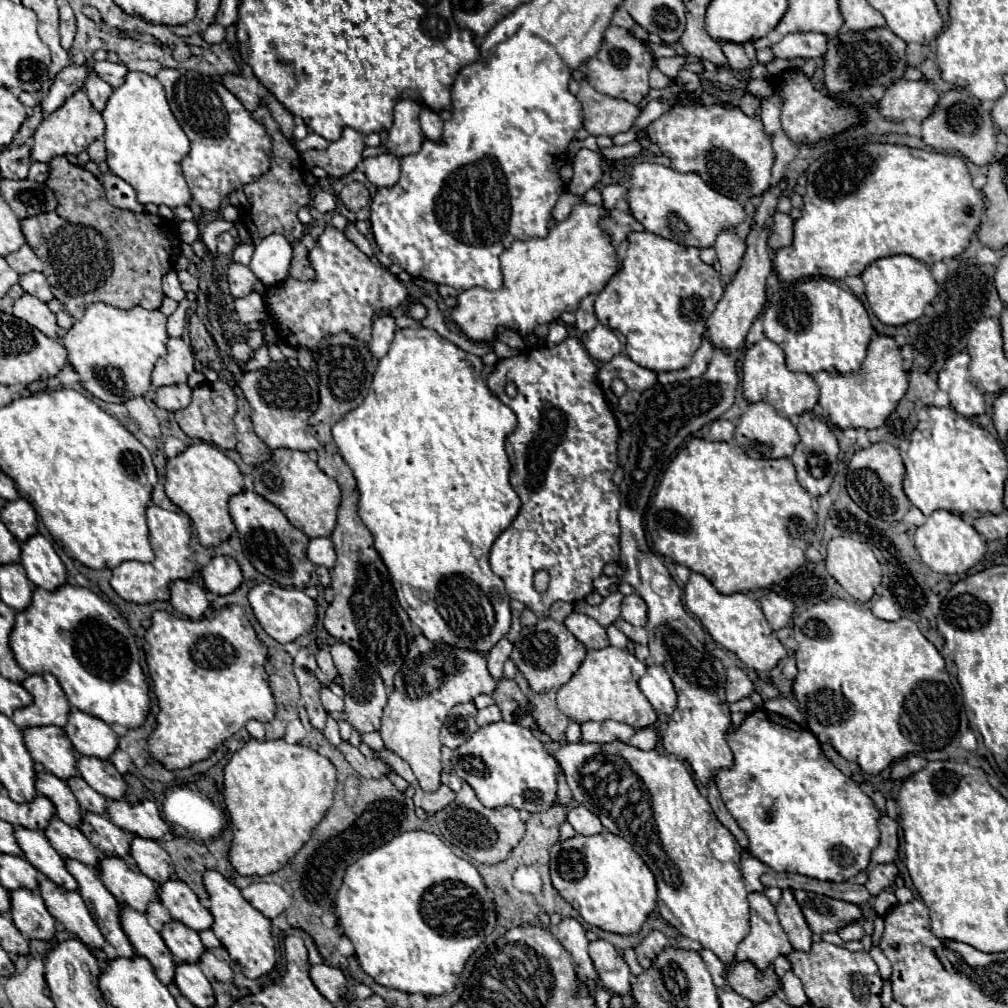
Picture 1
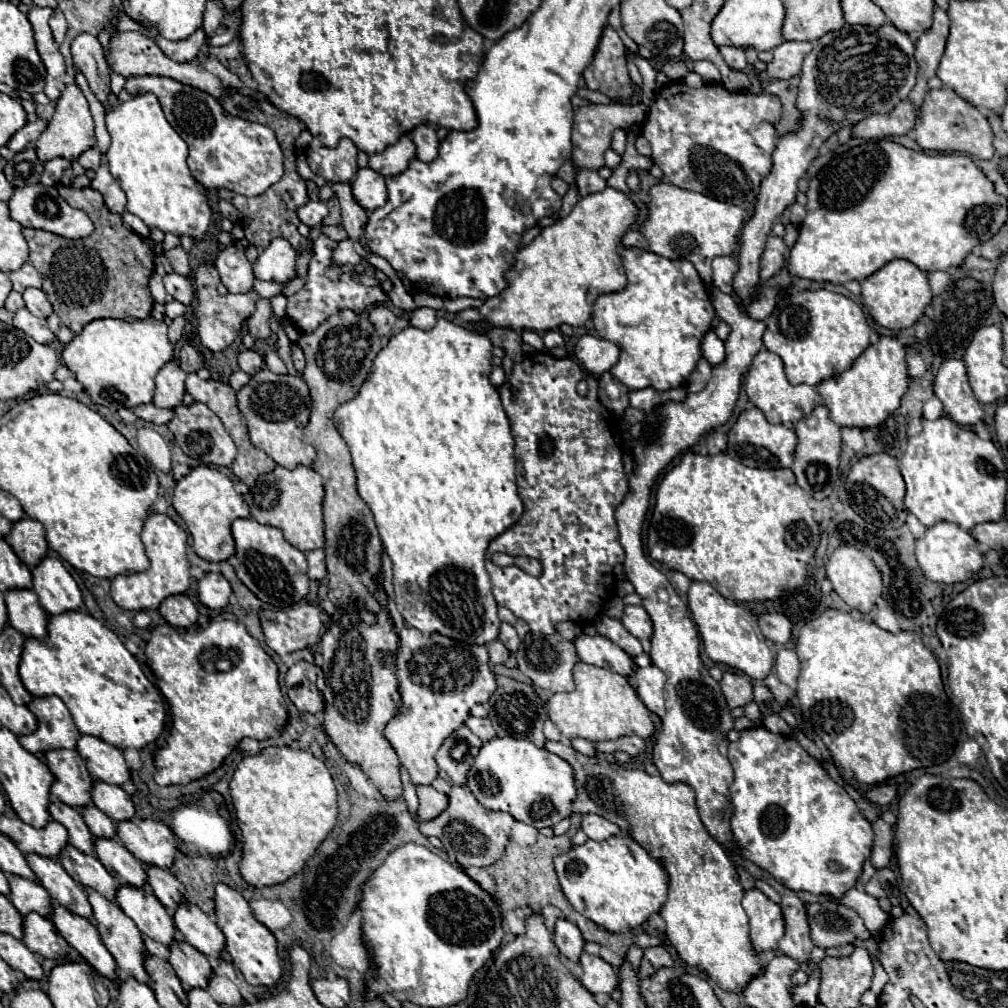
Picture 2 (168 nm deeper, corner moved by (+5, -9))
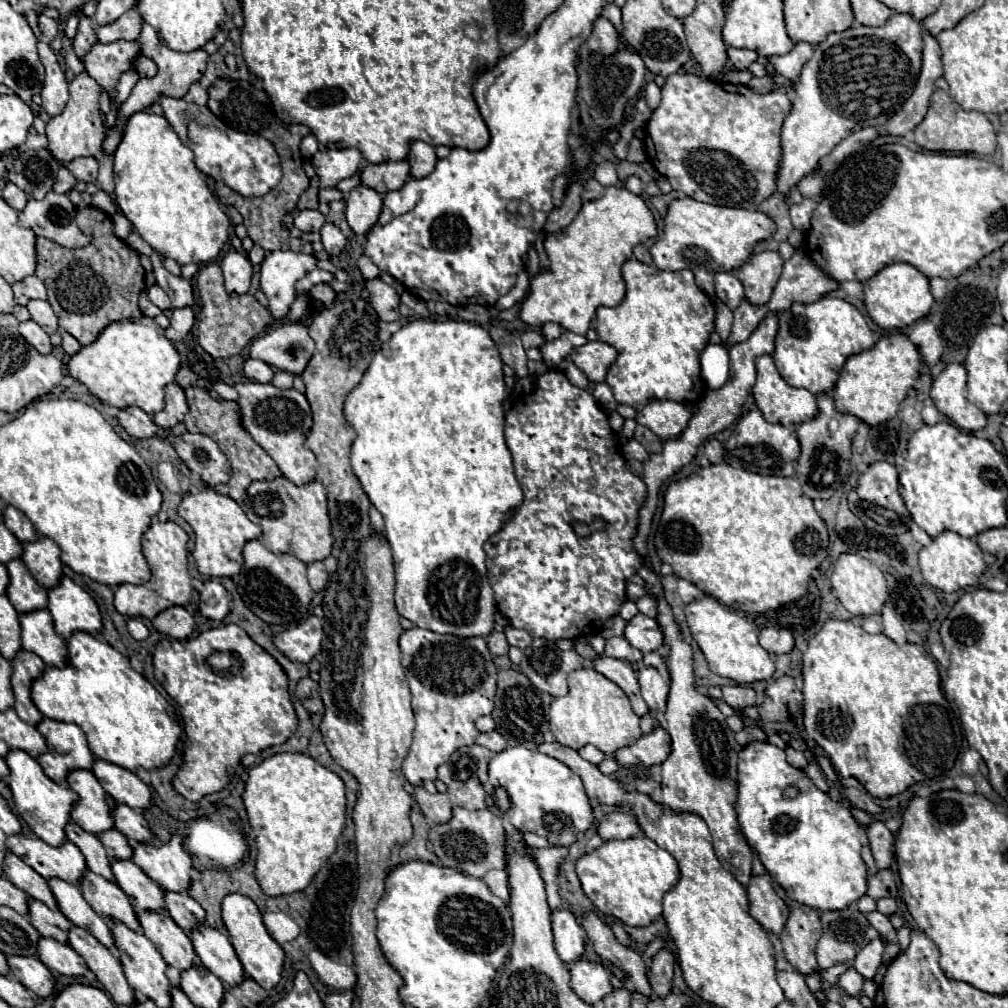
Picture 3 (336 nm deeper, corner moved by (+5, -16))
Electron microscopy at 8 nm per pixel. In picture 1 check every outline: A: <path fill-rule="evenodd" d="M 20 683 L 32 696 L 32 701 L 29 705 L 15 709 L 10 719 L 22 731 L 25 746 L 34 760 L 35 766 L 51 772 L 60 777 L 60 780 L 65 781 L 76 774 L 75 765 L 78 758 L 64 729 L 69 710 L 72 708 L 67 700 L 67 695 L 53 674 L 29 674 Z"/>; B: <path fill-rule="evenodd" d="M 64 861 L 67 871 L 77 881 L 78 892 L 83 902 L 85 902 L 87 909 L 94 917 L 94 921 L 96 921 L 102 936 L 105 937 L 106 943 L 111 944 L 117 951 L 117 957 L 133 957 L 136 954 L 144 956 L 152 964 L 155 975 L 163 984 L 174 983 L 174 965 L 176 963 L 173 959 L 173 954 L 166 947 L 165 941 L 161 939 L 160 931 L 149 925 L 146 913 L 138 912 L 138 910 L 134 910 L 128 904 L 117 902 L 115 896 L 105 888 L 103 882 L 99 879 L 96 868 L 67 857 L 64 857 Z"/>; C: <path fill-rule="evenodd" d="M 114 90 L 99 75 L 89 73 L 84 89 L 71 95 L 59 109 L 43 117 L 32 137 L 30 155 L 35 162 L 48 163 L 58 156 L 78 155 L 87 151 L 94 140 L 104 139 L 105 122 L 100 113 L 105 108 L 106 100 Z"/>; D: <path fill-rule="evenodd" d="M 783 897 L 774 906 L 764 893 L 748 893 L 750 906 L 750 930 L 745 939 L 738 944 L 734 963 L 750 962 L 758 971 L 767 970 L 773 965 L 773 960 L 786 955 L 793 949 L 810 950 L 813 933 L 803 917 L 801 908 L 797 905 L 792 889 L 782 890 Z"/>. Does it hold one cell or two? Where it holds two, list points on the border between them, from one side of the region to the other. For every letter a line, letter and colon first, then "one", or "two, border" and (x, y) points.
A: two, border (63, 727), (52, 724), (32, 725), (22, 731)
B: two, border (120, 904), (118, 906), (120, 927), (136, 953)
C: two, border (84, 89), (89, 104), (99, 113)
D: two, border (774, 906), (779, 925), (793, 948)

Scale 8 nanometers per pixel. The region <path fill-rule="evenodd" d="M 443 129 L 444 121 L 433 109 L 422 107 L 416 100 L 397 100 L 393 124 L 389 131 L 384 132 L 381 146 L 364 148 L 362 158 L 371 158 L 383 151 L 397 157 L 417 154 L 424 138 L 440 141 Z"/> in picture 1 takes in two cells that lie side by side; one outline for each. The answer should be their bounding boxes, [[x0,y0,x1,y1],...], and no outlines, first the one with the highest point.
[[362,100,424,158],[420,106,444,141]]

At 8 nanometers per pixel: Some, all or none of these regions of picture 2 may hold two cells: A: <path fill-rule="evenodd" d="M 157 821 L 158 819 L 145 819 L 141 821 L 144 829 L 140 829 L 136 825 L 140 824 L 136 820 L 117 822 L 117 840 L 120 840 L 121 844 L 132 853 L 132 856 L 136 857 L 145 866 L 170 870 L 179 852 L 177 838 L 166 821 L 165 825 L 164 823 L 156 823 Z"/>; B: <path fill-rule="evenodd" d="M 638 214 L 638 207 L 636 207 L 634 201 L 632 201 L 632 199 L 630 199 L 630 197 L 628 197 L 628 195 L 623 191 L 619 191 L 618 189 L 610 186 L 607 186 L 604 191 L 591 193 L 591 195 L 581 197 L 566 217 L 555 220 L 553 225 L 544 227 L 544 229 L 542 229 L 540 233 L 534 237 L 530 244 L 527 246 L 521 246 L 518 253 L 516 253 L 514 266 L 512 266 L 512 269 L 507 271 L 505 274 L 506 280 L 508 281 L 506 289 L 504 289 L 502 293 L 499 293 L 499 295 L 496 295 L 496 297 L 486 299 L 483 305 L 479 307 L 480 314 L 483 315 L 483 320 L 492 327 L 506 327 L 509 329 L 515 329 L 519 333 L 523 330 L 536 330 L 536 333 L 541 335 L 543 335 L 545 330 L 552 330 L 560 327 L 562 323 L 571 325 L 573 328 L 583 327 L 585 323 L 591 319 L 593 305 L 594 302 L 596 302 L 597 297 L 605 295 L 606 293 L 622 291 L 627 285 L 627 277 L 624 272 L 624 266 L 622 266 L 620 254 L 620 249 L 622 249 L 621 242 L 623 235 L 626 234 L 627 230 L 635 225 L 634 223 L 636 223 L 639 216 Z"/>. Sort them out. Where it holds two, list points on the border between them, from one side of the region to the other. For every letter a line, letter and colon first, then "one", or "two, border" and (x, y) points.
A: one
B: one

